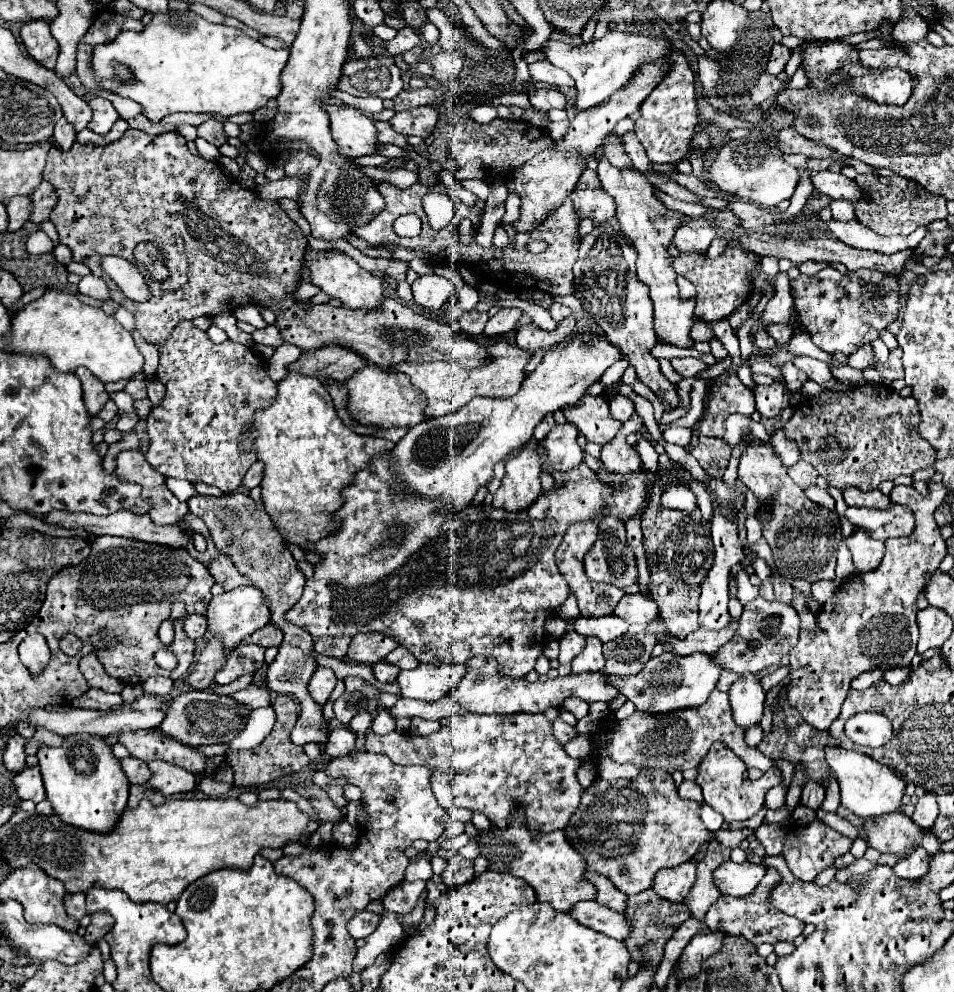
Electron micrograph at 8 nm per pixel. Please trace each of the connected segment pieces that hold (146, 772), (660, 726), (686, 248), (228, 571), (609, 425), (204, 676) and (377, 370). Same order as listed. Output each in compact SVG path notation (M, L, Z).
M133 756L121 758L121 766L123 766L123 772L127 774L131 784L147 784L147 780L151 778L151 770L147 768L147 764Z
M713 690L709 700L697 708L671 710L669 714L641 714L639 710L635 710L635 714L631 714L629 718L599 722L599 728L601 730L591 736L593 756L597 760L609 758L619 764L631 762L639 770L653 768L673 774L675 770L697 768L713 742L723 742L725 746L729 746L729 750L733 750L741 760L745 760L747 766L755 766L763 772L775 766L769 758L745 746L743 728L733 722L729 698L725 692L719 690Z
M687 218L689 224L681 226L677 232L675 232L675 238L673 238L673 244L677 246L677 250L681 254L691 254L691 252L703 252L711 240L717 236L717 228L711 226L709 220L705 218L697 218L697 220L691 220Z
M217 550L217 556L211 558L207 568L209 568L209 574L213 574L215 582L221 584L225 590L233 590L233 588L237 588L241 584L251 584L245 576L241 576L237 572L237 568L233 566L231 558L227 554L221 554L219 550Z
M587 396L587 404L579 402L575 406L565 406L563 412L569 422L577 424L579 432L583 432L589 442L605 444L613 440L615 434L623 428L623 422L613 420L613 416L609 414L609 402L603 396Z
M217 640L209 642L209 644L205 646L205 650L201 652L197 664L195 664L195 672L189 674L187 684L189 684L193 690L205 690L205 688L213 682L215 672L221 670L221 666L225 664L227 654L229 654L229 652L221 650L221 644L219 644Z
M365 364L359 368L353 376L349 376L343 386L347 388L347 412L359 422L359 424L371 424L379 428L389 426L413 426L425 420L421 414L427 406L425 396L419 394L419 390L409 382L409 376L393 370L385 370L377 364Z

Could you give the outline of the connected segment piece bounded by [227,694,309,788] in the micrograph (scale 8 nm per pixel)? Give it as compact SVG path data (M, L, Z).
M279 694L271 702L271 708L277 712L277 722L275 722L271 734L261 742L261 746L255 750L229 752L229 756L227 756L227 760L235 772L235 784L237 786L247 788L251 784L267 784L267 782L273 782L285 774L299 772L309 764L309 758L307 758L303 746L297 746L291 742L291 730L295 728L295 722L299 718L299 704L295 702L295 698L289 694Z

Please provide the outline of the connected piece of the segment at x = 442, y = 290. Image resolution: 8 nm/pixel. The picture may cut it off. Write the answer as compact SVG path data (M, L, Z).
M439 274L419 276L413 284L413 300L425 308L441 308L454 293L454 285Z

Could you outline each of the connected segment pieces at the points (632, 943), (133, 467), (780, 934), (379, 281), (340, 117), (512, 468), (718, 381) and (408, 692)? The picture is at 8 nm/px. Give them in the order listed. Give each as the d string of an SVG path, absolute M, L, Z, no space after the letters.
M643 890L641 894L627 896L627 908L625 908L625 918L629 918L629 938L625 938L625 946L631 954L631 960L637 962L641 968L649 966L659 966L663 960L663 948L665 942L671 938L673 930L681 926L689 918L689 910L683 904L673 904L667 902L665 898L659 898L653 890Z
M139 448L119 452L115 462L117 462L115 476L121 478L121 482L133 482L141 486L141 498L145 498L151 504L149 516L157 526L177 524L185 518L187 504L179 502L169 492L165 478L149 466Z
M709 910L705 924L723 930L727 936L745 936L751 944L793 942L805 928L797 918L773 910Z
M307 248L305 252L305 260L309 264L311 270L311 282L315 286L319 286L325 294L329 294L331 298L341 300L341 304L345 308L353 308L353 310L377 310L381 308L381 302L385 298L385 288L383 288L383 278L381 276L373 276L371 272L363 270L355 260L351 260L347 254L341 252L317 252Z
M327 106L331 118L331 136L341 152L349 158L369 156L379 152L375 122L361 110L351 106Z
M523 448L505 462L505 476L493 496L493 506L519 512L539 496L541 462L535 450Z
M735 372L715 378L709 390L713 390L713 398L709 398L705 414L699 420L699 430L705 436L721 438L725 432L723 422L733 412L739 412L745 416L751 416L755 412L753 390L741 384Z
M419 664L413 670L401 670L397 684L401 696L413 700L439 700L449 694L465 674L465 666L453 664Z

